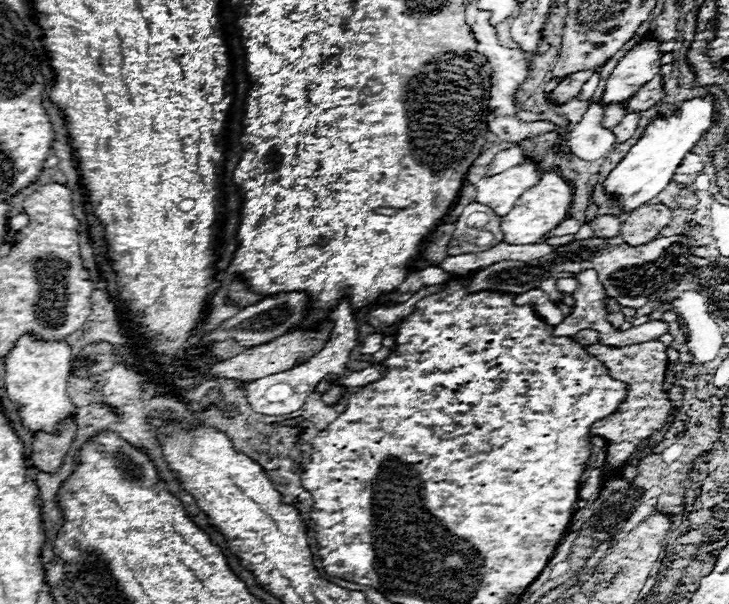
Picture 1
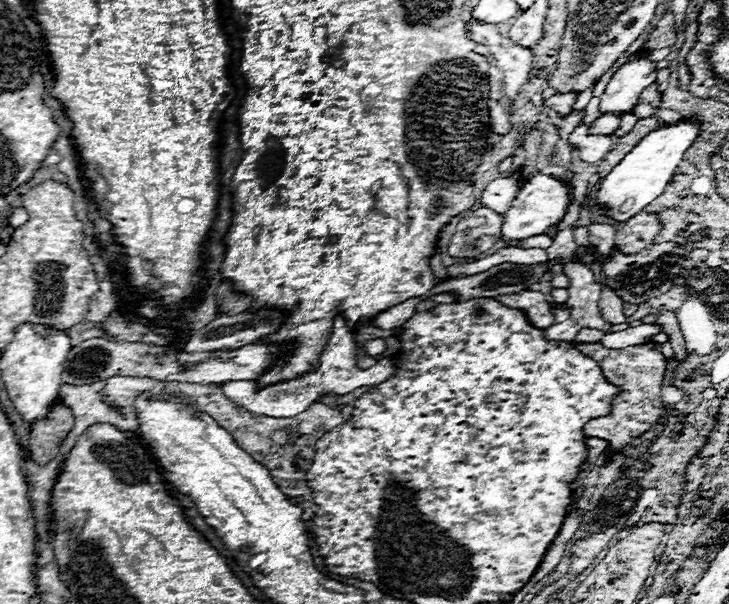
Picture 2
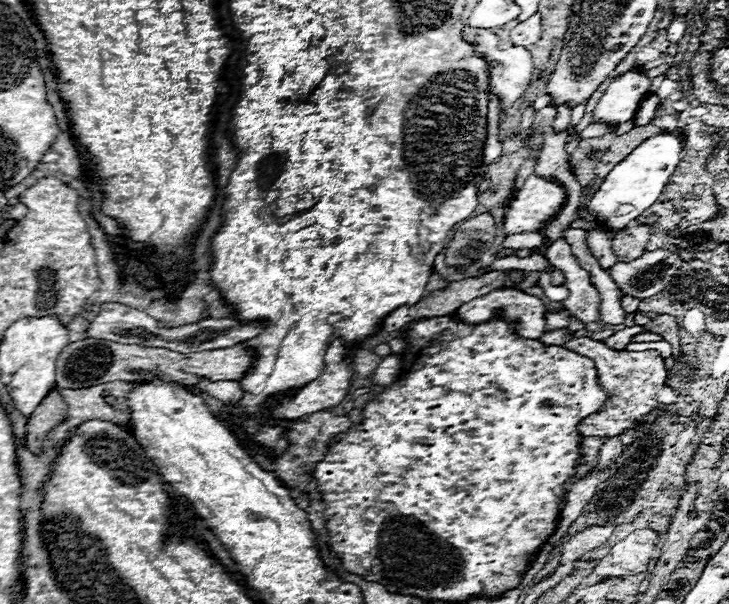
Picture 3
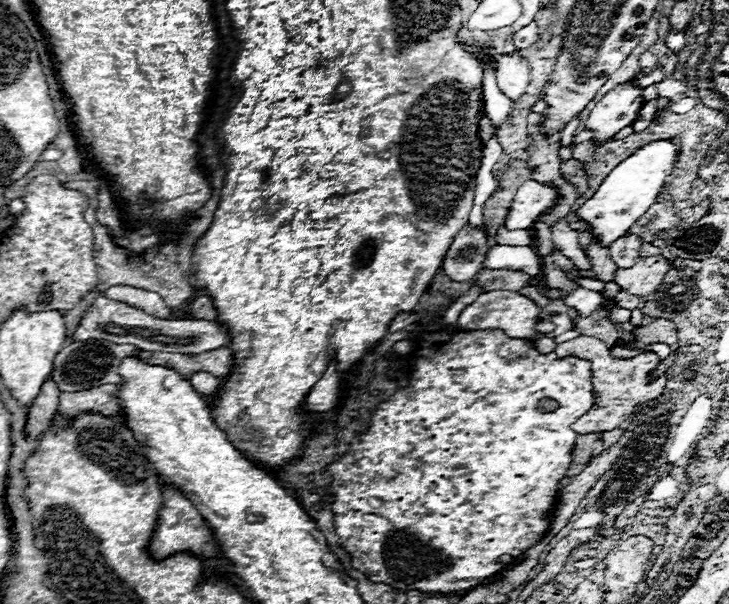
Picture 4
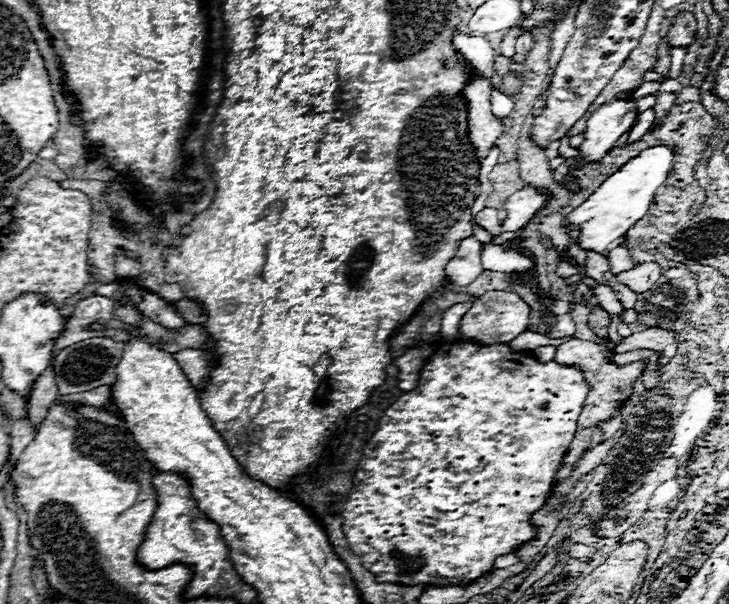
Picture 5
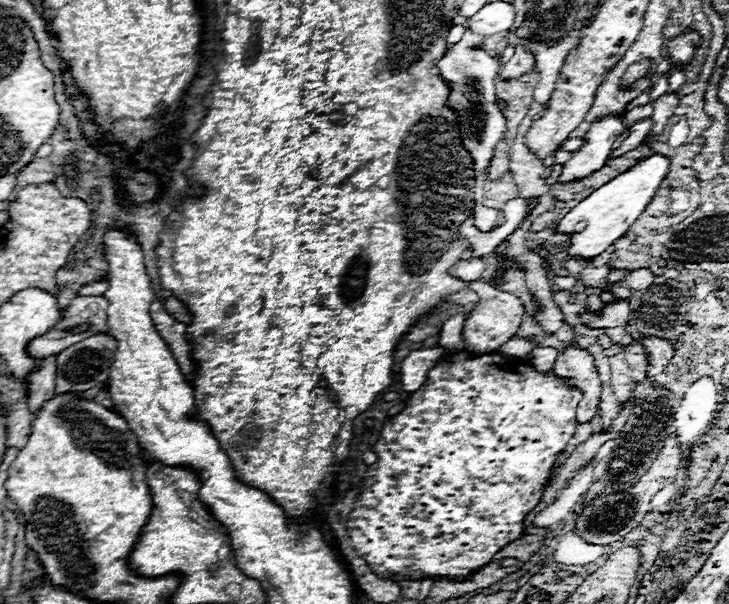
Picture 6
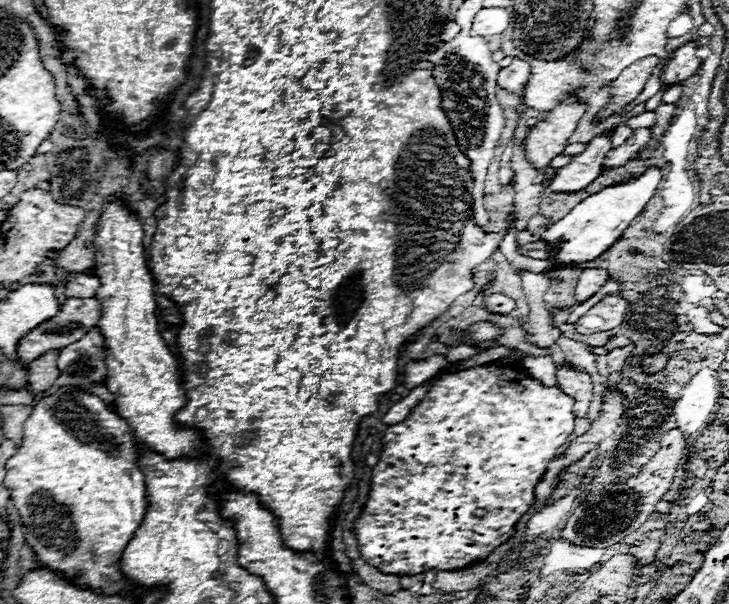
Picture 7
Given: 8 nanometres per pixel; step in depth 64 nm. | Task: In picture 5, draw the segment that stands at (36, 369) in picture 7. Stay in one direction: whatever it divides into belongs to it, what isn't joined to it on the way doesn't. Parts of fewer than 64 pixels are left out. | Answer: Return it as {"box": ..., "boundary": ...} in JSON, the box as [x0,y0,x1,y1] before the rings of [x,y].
{"box":[28,366,58,430],"boundary":[[[50,366],[38,378],[38,384],[34,384],[34,392],[30,394],[30,400],[28,400],[28,420],[32,424],[32,430],[36,430],[44,422],[56,398],[58,398],[58,386],[54,380],[54,368]]]}

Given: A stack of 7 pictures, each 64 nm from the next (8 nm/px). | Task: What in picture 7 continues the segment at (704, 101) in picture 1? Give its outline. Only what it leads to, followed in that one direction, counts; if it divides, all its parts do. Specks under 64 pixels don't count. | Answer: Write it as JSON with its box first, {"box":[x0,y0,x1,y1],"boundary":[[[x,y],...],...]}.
{"box":[542,166,664,264],"boundary":[[[648,166],[644,174],[636,178],[628,178],[624,182],[602,188],[600,192],[582,200],[576,208],[572,208],[562,220],[552,224],[542,238],[548,242],[558,242],[560,252],[556,264],[580,264],[598,258],[604,250],[608,250],[616,240],[622,238],[624,230],[634,222],[634,218],[646,208],[650,198],[654,196],[664,172],[658,166]]]}

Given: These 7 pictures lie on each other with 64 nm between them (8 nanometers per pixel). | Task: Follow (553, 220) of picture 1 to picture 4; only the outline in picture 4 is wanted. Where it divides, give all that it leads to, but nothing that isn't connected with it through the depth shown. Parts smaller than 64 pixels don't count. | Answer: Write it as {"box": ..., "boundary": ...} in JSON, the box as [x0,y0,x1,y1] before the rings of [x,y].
{"box":[506,180,558,230],"boundary":[[[526,180],[510,205],[506,216],[506,230],[530,230],[532,224],[548,212],[558,200],[558,190],[548,184]]]}

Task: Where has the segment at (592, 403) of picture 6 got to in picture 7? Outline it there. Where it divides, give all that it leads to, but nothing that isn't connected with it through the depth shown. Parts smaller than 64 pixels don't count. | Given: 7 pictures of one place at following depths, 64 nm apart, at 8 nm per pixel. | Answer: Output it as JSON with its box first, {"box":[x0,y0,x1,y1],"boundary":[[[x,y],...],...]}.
{"box":[556,366,592,418],"boundary":[[[564,366],[556,372],[556,380],[562,388],[562,392],[576,398],[574,404],[574,416],[584,418],[592,400],[592,378],[586,372],[576,372],[572,366]]]}

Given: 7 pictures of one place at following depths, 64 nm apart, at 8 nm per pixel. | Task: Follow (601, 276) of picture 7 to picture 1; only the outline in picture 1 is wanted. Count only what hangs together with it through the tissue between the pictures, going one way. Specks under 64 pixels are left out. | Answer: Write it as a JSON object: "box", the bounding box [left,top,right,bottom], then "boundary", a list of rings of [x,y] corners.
{"box":[588,214,622,238],"boundary":[[[614,214],[596,216],[596,218],[590,220],[588,224],[590,224],[594,236],[604,236],[604,238],[612,238],[612,236],[616,236],[616,234],[620,232],[620,226],[622,226],[620,218],[614,216]]]}

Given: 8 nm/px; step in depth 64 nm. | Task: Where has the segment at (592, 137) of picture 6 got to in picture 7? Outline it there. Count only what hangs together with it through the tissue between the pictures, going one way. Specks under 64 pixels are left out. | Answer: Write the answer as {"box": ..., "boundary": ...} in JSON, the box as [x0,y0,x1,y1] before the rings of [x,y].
{"box":[548,132,612,192],"boundary":[[[612,132],[594,136],[582,154],[572,156],[570,164],[566,164],[556,172],[556,178],[548,188],[558,192],[570,192],[588,186],[594,178],[600,176],[604,156],[610,148],[612,148]]]}

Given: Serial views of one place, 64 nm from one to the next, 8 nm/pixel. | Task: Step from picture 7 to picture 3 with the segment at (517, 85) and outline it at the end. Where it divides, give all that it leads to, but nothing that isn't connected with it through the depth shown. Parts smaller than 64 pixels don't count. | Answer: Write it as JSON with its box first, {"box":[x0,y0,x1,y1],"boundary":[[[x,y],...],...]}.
{"box":[510,10,542,46],"boundary":[[[540,10],[536,14],[532,14],[528,20],[516,24],[510,32],[510,40],[516,46],[530,46],[534,42],[538,42],[542,38],[542,16]]]}

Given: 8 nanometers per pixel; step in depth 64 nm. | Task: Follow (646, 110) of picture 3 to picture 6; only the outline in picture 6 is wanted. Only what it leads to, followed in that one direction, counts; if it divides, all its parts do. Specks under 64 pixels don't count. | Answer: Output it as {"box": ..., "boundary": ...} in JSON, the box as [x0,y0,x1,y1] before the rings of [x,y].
{"box":[610,118,652,156],"boundary":[[[644,118],[644,120],[636,122],[636,124],[630,128],[630,134],[628,134],[628,138],[622,142],[622,146],[616,148],[610,156],[620,156],[620,154],[624,154],[624,152],[628,152],[628,150],[634,150],[638,144],[642,144],[642,142],[648,138],[650,126],[652,126],[652,118]]]}

